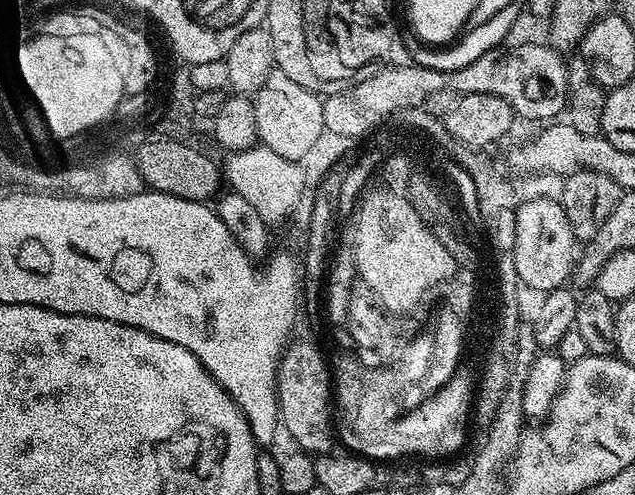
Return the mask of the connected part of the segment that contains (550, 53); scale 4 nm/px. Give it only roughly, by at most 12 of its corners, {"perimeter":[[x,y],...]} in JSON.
{"perimeter":[[537,40],[497,48],[460,70],[448,91],[502,96],[540,122],[563,111],[561,51]]}

